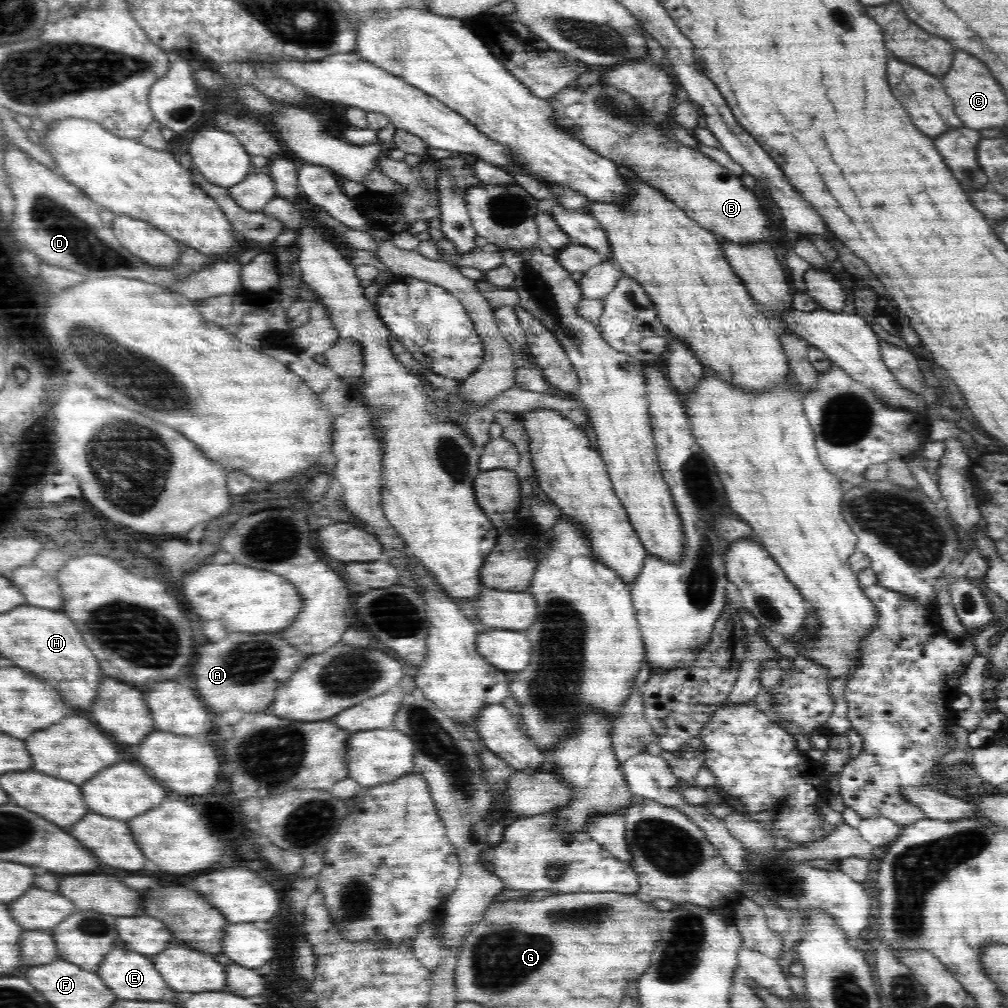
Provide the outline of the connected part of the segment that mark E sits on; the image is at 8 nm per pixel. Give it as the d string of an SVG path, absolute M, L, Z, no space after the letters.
M114 948L98 968L102 980L122 1000L160 1000L168 984L156 972L148 956Z

